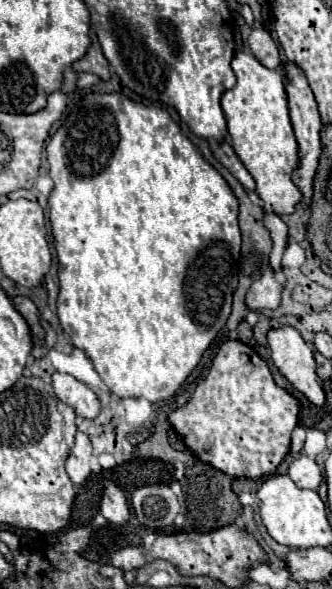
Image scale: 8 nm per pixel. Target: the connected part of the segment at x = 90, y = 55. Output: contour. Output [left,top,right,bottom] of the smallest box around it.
[73,32,111,80]

